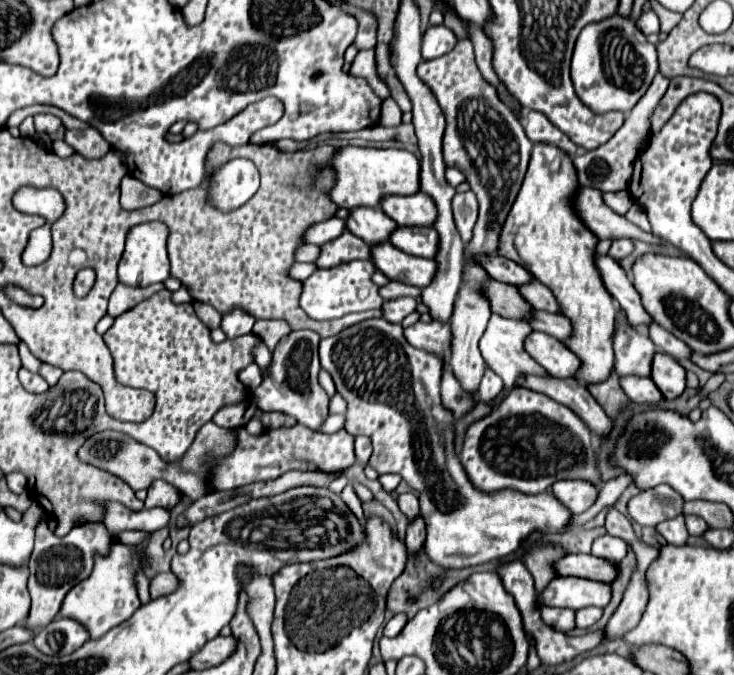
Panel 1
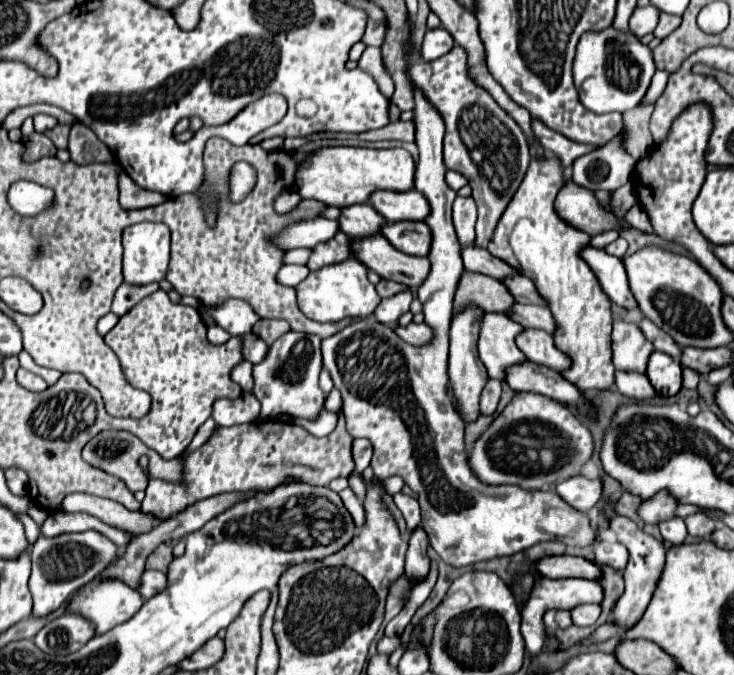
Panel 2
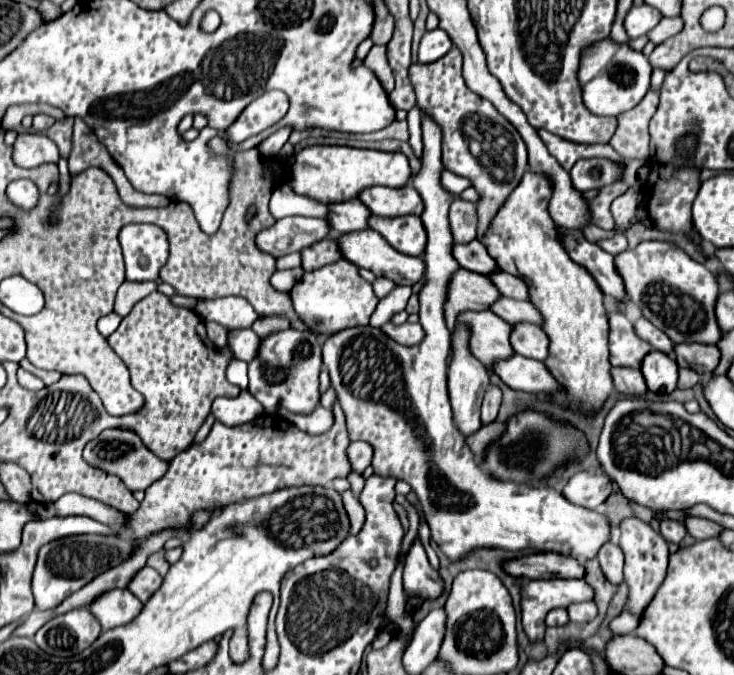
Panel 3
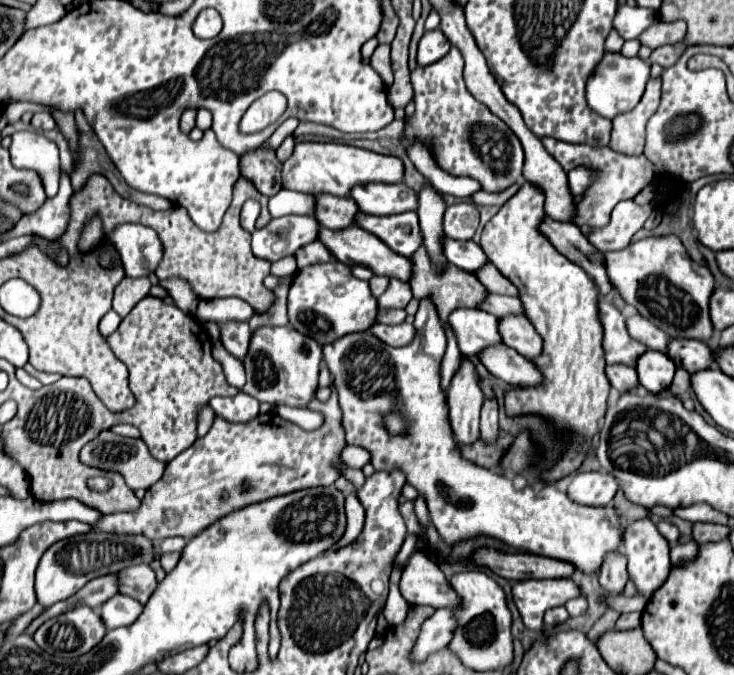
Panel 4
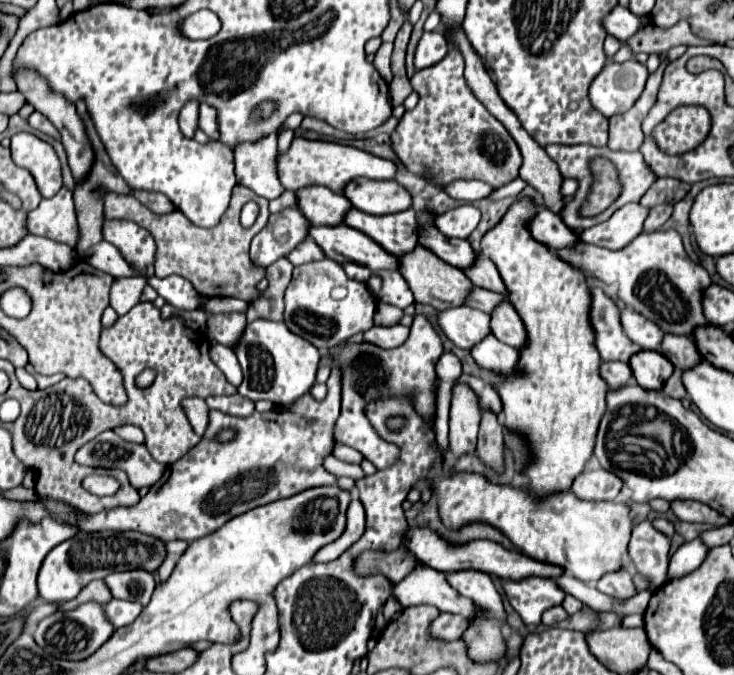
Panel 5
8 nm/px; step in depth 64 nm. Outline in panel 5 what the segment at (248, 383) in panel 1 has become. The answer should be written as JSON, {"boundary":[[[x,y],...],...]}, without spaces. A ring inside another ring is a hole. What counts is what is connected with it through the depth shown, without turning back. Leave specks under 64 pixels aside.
{"boundary":[[[212,342],[210,356],[216,362],[216,366],[224,372],[224,376],[228,378],[230,384],[234,384],[234,386],[242,384],[242,368],[240,368],[240,364],[236,360],[236,354],[230,348],[224,348],[222,344]]]}

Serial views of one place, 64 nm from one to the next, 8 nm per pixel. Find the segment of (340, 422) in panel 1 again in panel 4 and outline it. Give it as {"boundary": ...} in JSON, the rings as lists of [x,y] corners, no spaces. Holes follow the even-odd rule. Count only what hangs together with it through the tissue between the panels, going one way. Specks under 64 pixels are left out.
{"boundary":[[[278,406],[276,410],[278,410],[278,414],[280,414],[282,418],[286,418],[288,422],[298,424],[298,426],[304,428],[304,430],[316,430],[316,428],[320,428],[320,424],[324,424],[324,414],[312,412],[312,410],[308,410],[308,408],[304,408],[304,410],[294,410],[294,408],[288,408],[288,406]]]}

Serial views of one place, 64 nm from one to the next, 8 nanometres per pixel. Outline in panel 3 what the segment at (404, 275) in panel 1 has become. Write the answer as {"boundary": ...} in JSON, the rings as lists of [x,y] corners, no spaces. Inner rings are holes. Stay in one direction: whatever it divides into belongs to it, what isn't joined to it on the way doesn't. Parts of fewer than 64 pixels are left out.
{"boundary":[[[364,230],[364,232],[352,232],[346,236],[338,236],[338,244],[340,244],[340,252],[346,260],[350,260],[352,264],[356,264],[360,268],[374,272],[376,276],[384,276],[400,286],[418,284],[426,272],[426,264],[422,258],[414,258],[414,256],[396,252],[376,230]]]}

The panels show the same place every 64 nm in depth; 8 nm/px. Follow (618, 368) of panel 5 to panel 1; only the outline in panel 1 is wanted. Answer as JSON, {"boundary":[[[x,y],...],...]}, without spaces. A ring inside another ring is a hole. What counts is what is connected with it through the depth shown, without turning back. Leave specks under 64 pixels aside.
{"boundary":[[[626,376],[626,378],[620,378],[620,384],[628,394],[628,398],[636,404],[658,404],[664,400],[662,392],[656,388],[652,378]]]}

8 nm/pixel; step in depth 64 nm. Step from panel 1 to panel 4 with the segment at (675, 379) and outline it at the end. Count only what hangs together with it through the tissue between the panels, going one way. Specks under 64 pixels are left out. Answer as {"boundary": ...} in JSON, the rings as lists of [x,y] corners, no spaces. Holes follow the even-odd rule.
{"boundary":[[[648,350],[648,352],[644,352],[638,358],[636,370],[638,370],[640,384],[648,392],[660,394],[660,392],[670,388],[674,372],[676,372],[676,366],[674,366],[674,362],[670,360],[668,354],[664,354],[664,352],[650,352]]]}

